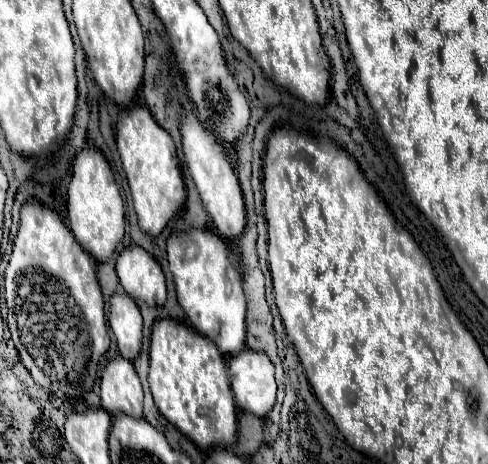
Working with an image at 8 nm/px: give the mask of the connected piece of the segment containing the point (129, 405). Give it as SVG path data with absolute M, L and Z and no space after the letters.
M120 355L110 359L102 371L102 407L108 413L126 413L130 417L142 417L142 399L144 391L134 371L132 361L122 359Z

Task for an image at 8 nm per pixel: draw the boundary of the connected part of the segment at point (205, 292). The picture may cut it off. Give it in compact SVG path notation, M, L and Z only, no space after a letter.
M186 229L170 235L166 251L176 283L178 303L188 315L192 327L212 339L222 353L240 353L244 349L248 303L246 295L232 295L232 281L228 279L230 249L226 241L210 229Z

